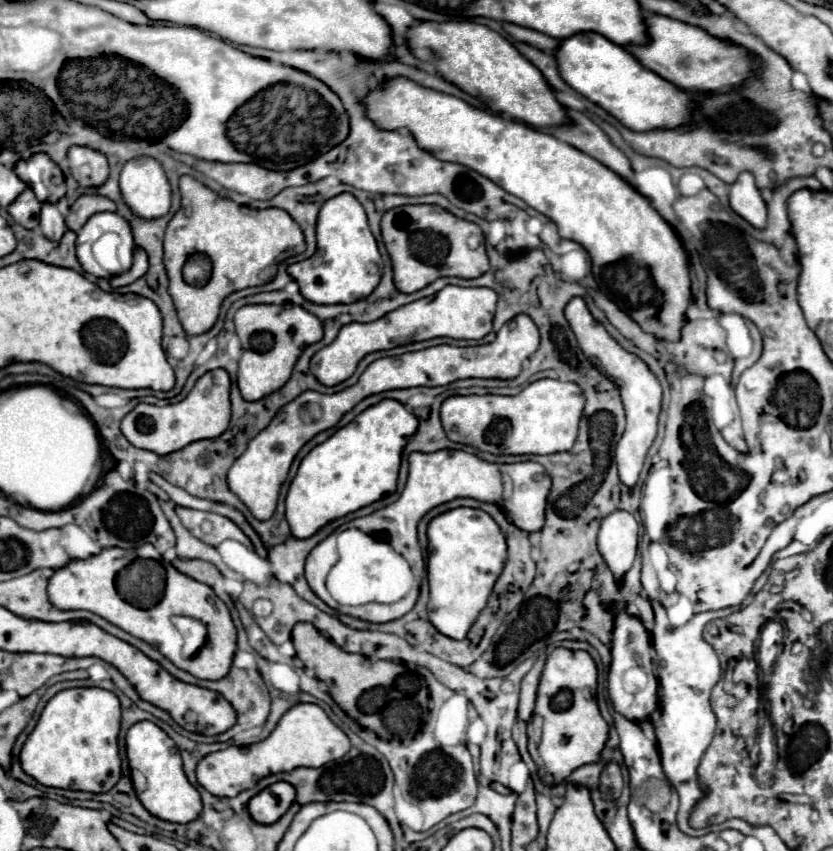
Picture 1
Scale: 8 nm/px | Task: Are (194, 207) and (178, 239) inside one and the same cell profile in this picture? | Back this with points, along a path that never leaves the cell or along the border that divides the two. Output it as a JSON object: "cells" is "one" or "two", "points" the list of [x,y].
{"cells":"one","points":[[185,237]]}

